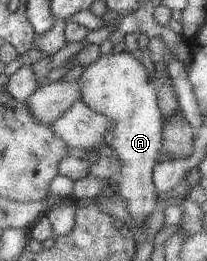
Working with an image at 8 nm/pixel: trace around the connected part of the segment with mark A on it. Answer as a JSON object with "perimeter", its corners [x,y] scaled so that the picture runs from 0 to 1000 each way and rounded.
{"perimeter":[[[599,195],[488,207],[464,238],[411,261],[372,322],[386,383],[430,418],[546,464],[546,490],[502,517],[502,548],[585,609],[585,674],[551,736],[609,770],[618,812],[647,843],[691,854],[763,797],[739,644],[783,590],[797,460],[763,406],[758,345],[715,299],[696,249]]]}

